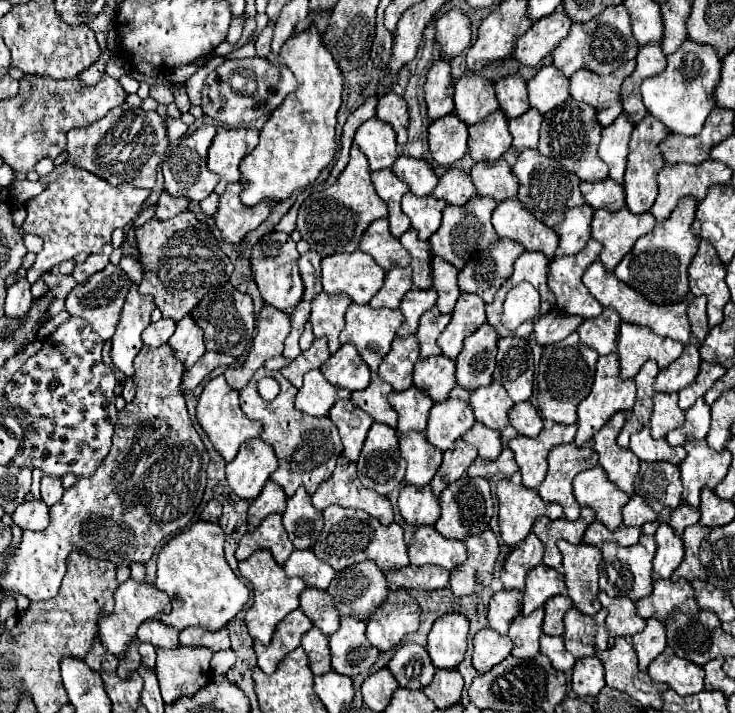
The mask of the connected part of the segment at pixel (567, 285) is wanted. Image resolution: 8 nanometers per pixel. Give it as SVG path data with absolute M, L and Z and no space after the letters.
M594 238L576 256L554 256L550 262L548 286L556 294L558 310L566 314L578 314L582 318L596 318L602 314L602 304L582 284L584 270L600 256L602 244Z

